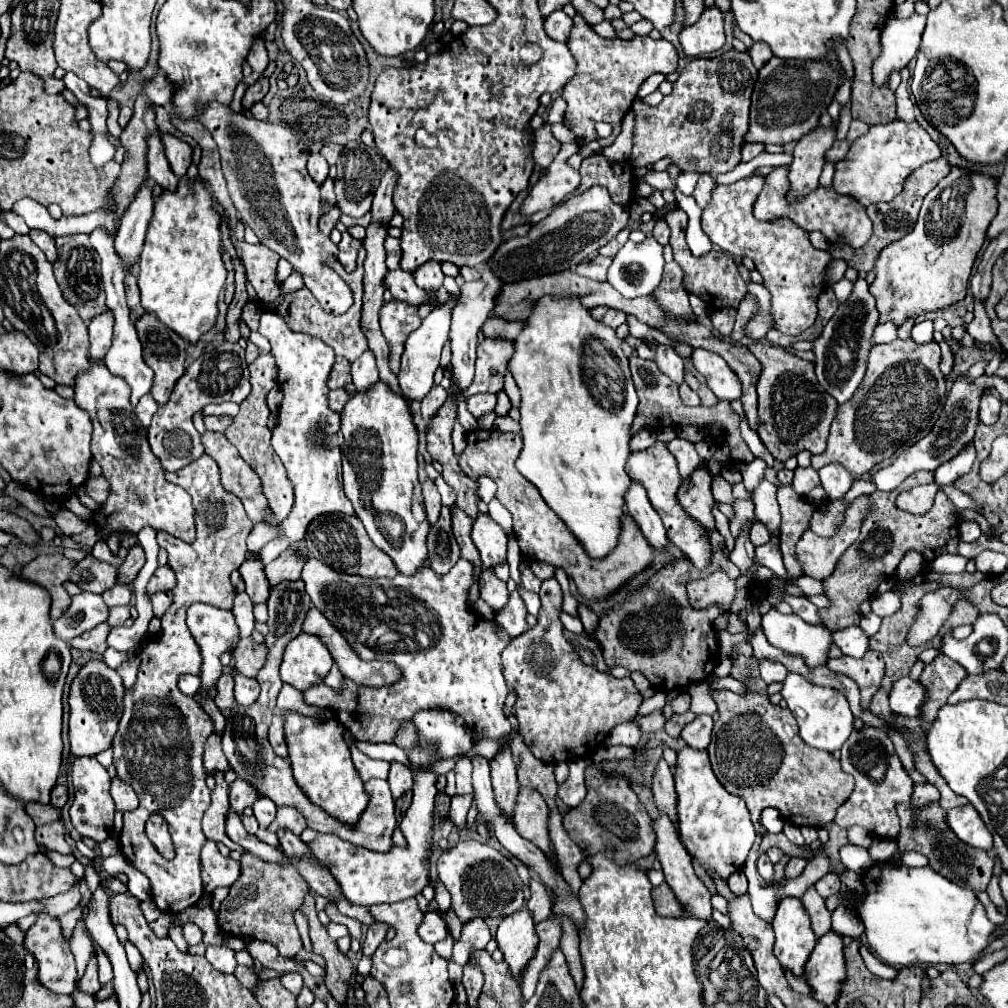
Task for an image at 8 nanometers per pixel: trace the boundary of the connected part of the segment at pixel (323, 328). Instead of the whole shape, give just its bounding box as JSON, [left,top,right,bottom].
[276,247,368,359]

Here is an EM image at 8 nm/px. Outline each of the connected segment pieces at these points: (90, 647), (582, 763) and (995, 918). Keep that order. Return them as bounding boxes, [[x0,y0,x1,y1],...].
[[70,623,110,653],[558,757,594,807],[977,891,1003,925]]

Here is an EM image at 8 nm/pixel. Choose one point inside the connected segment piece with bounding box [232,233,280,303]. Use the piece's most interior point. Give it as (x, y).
(260, 262)

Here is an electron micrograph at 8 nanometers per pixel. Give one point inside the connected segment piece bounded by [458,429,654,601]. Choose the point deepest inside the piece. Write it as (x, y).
(542, 536)

